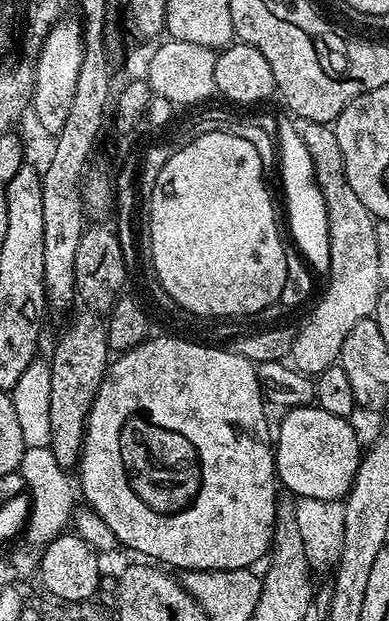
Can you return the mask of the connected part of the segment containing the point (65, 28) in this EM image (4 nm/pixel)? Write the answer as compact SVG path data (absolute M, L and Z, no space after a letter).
M62 17L57 23L52 24L52 28L48 30L48 36L42 41L40 50L35 56L32 72L30 108L38 117L39 124L55 136L59 134L66 122L66 117L69 116L84 51L84 33L81 20L68 18Z

